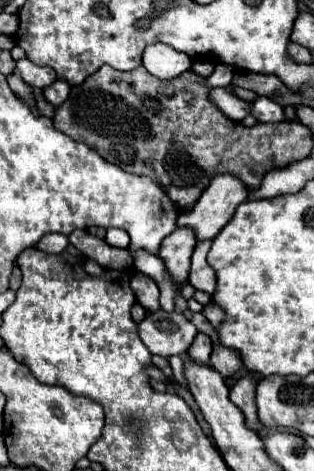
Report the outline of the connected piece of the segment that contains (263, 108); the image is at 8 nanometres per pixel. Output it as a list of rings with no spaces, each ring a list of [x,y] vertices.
[[[257,97],[251,103],[251,115],[259,121],[259,123],[279,123],[285,119],[283,107],[277,105],[275,101],[267,99],[267,97]]]

